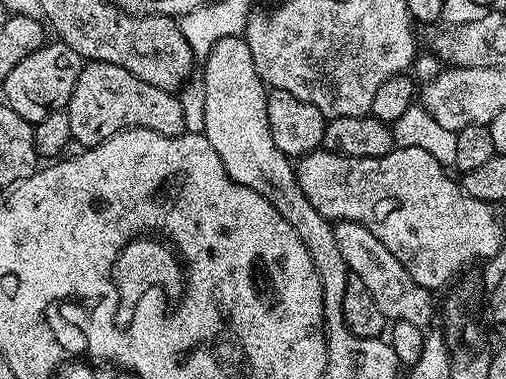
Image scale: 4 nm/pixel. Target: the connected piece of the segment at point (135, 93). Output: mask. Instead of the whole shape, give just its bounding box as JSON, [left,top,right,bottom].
[65,63,186,147]

